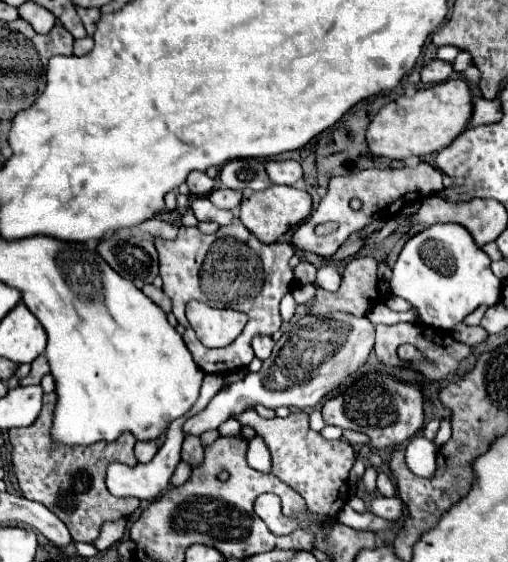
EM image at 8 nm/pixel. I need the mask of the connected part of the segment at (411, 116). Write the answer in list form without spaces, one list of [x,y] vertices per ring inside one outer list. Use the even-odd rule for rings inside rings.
[[[451,79],[427,89],[419,89],[413,97],[399,97],[387,103],[371,121],[367,129],[369,151],[379,157],[407,159],[411,155],[437,153],[451,145],[465,129],[473,115],[473,101],[469,85],[463,79]]]

